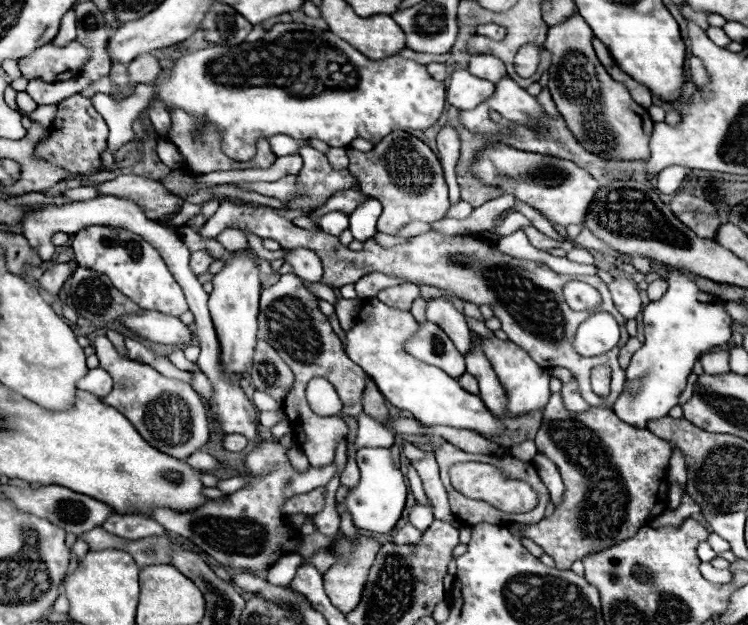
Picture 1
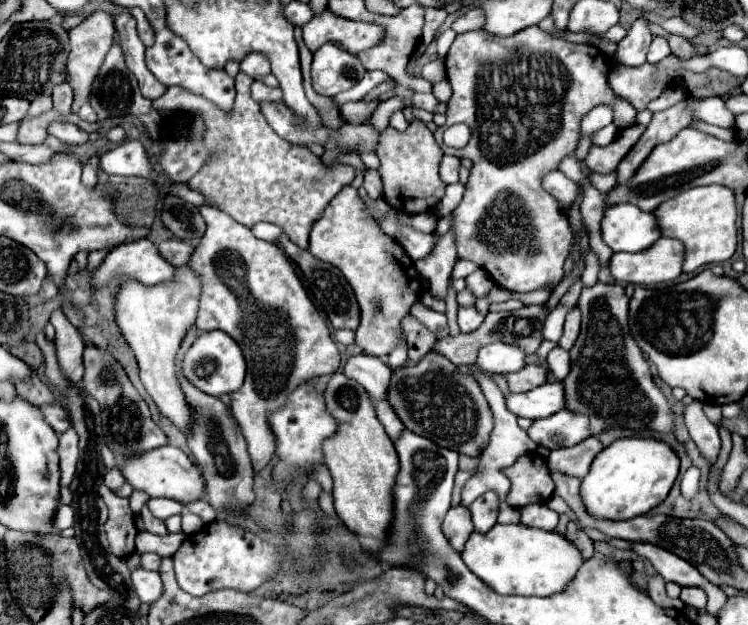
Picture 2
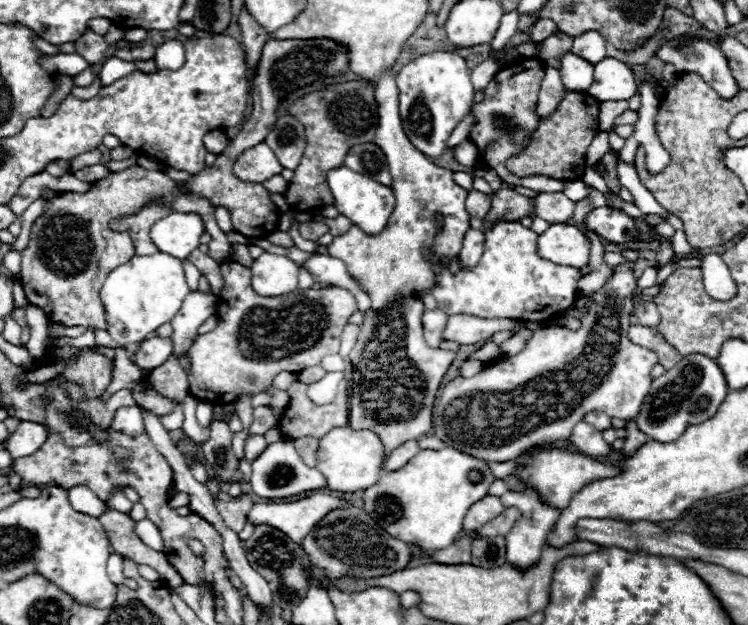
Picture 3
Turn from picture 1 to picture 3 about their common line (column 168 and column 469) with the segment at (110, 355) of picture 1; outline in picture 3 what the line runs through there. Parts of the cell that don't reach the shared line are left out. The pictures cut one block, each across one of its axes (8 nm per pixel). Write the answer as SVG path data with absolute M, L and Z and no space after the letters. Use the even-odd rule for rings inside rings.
M624 250L622 256L626 258L626 262L614 266L614 272L606 280L606 284L598 292L594 292L592 302L588 304L588 312L580 316L578 330L548 326L534 332L534 336L528 340L526 348L520 354L502 360L498 358L494 364L486 366L480 374L472 378L454 378L442 390L440 402L434 406L434 434L450 448L456 448L474 458L486 462L506 462L522 456L524 452L530 452L536 446L548 446L556 440L568 438L574 426L584 420L588 410L606 412L610 418L636 418L644 402L644 394L648 394L650 390L650 370L658 362L658 358L654 352L640 348L628 340L628 318L634 310L636 290L634 262L638 254L634 250Z

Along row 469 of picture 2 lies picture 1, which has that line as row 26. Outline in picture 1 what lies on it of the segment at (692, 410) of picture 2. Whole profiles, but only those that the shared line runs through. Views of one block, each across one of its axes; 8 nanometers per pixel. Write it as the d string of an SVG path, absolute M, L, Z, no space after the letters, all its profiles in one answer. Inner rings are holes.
M710 26L710 28L706 30L706 34L708 34L708 38L710 38L714 44L718 44L720 48L726 48L726 46L730 44L730 38L724 34L722 28L714 28L714 26Z

